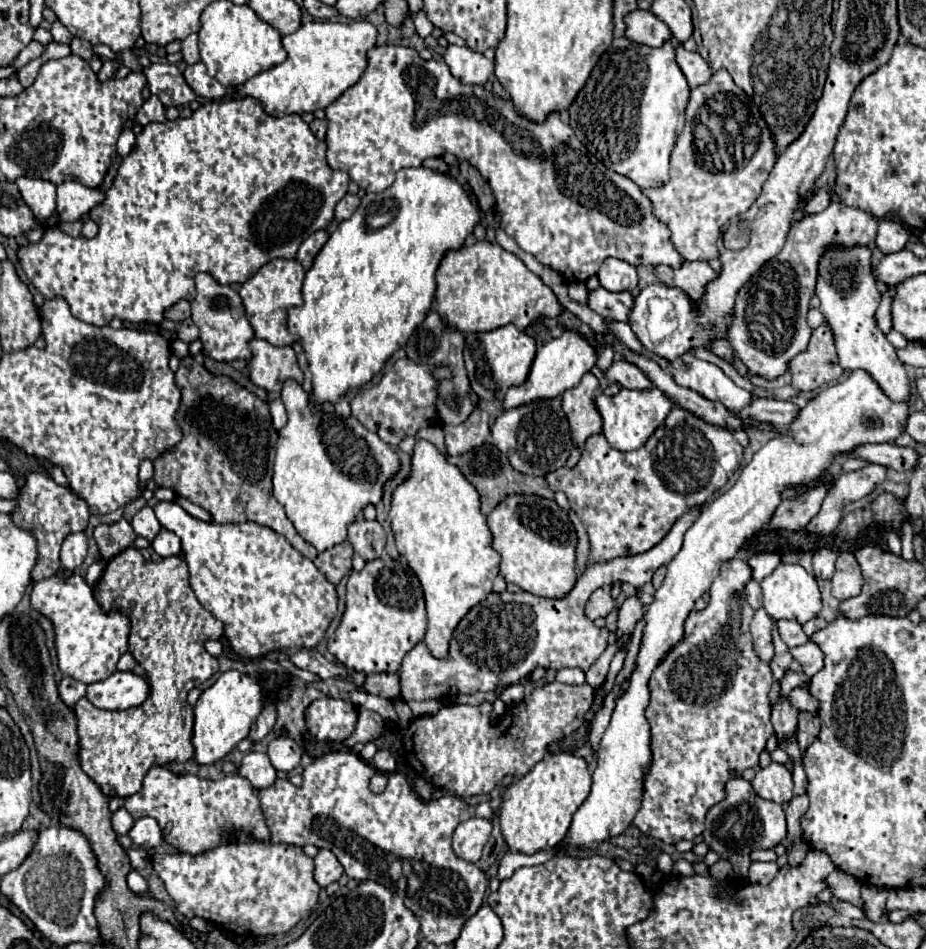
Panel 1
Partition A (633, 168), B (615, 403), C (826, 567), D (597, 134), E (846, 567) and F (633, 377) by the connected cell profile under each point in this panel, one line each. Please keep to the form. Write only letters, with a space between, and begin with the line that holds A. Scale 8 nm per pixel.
A D
B
C
E
F

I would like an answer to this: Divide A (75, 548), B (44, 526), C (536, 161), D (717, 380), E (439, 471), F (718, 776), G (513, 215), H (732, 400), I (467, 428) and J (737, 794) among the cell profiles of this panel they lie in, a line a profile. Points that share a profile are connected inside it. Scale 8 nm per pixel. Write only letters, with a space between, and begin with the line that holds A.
A
B
C G
D H
E
F
I
J

